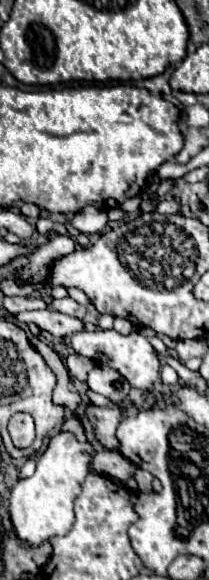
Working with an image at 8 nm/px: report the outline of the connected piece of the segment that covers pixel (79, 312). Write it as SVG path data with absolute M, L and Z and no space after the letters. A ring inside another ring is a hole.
M52 297L50 307L56 309L56 311L60 311L60 313L78 317L78 319L82 319L82 317L86 315L86 307L80 305L80 303L76 303L72 297L64 297L64 299L54 299L54 297Z

